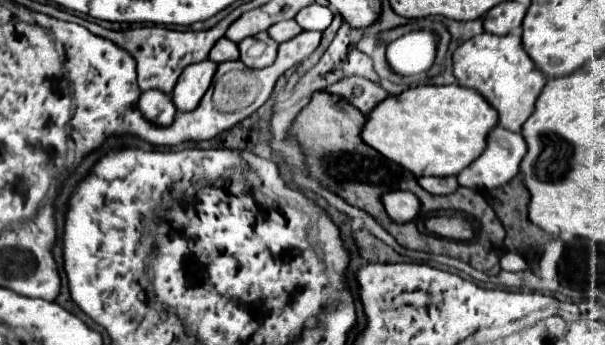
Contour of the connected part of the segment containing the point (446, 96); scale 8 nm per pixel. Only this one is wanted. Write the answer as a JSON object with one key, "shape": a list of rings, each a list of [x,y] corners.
{"shape":[[[460,84],[450,86],[416,86],[400,92],[398,96],[388,96],[376,104],[362,126],[362,140],[378,150],[382,156],[392,158],[396,164],[404,166],[416,176],[456,176],[460,168],[466,168],[484,150],[484,140],[488,132],[498,124],[496,110],[478,94]]]}

